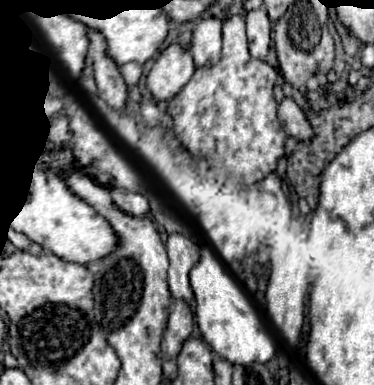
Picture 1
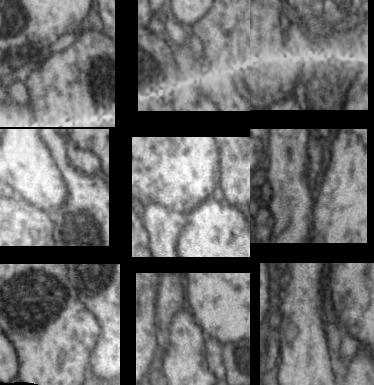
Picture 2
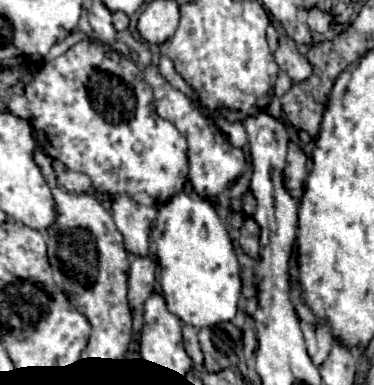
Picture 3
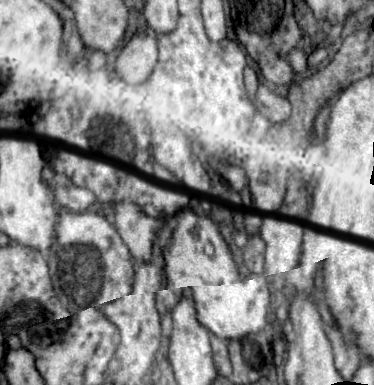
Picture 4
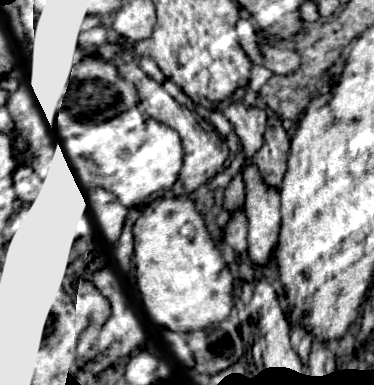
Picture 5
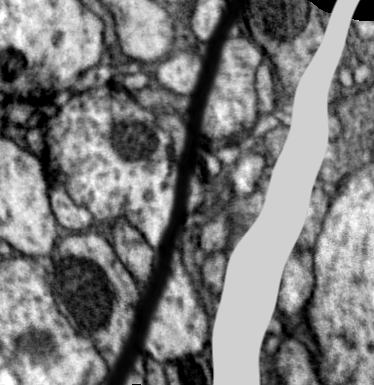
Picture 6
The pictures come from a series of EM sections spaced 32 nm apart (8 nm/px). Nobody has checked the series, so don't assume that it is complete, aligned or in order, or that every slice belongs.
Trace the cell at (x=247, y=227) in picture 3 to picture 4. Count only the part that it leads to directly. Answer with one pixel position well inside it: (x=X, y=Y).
(x=253, y=252)

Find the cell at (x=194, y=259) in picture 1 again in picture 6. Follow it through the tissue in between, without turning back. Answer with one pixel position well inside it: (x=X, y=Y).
(x=131, y=246)

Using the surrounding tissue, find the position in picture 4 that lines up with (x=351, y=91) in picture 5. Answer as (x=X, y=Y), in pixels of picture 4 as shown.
(x=345, y=143)

